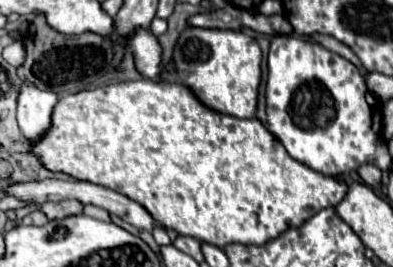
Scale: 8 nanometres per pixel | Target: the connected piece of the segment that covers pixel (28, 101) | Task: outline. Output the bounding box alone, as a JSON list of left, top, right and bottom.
[18,81,56,143]

